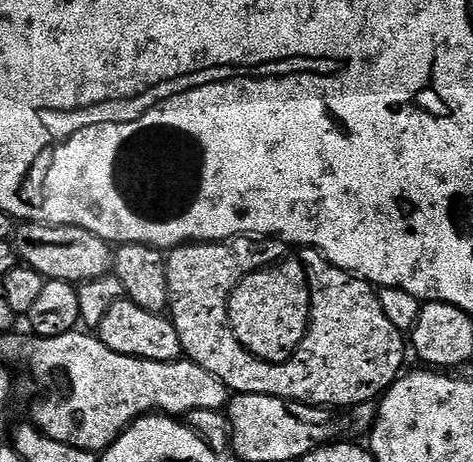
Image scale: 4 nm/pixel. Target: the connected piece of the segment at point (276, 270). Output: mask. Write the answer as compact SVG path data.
M296 261L256 269L234 288L229 321L237 340L258 359L286 363L306 338L310 324L310 280L307 268Z

